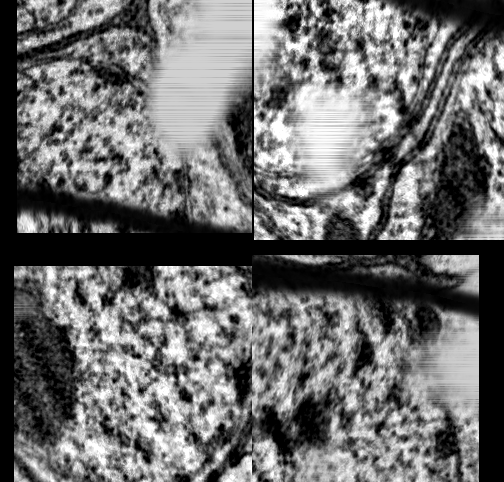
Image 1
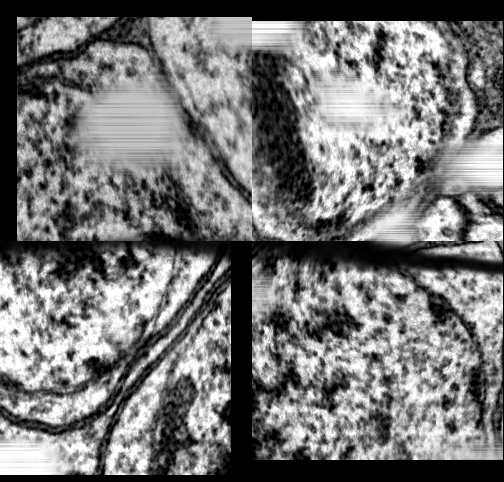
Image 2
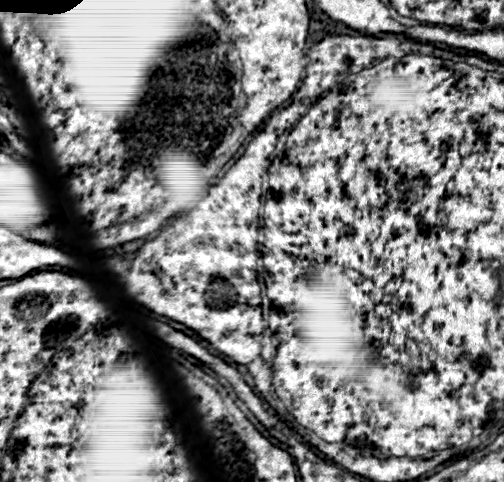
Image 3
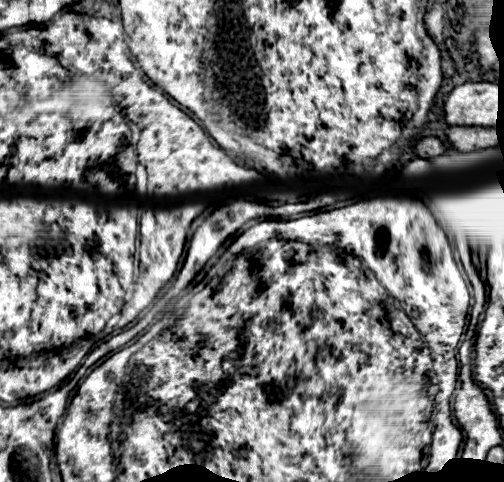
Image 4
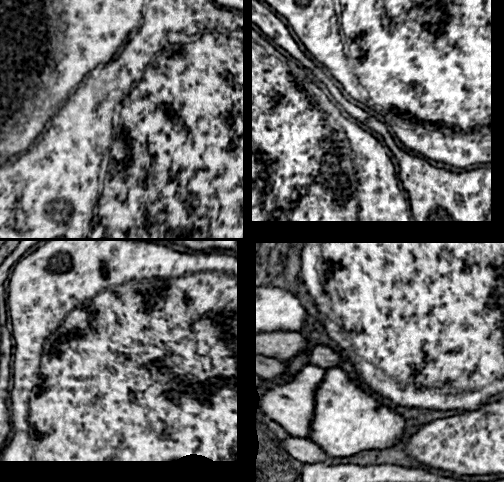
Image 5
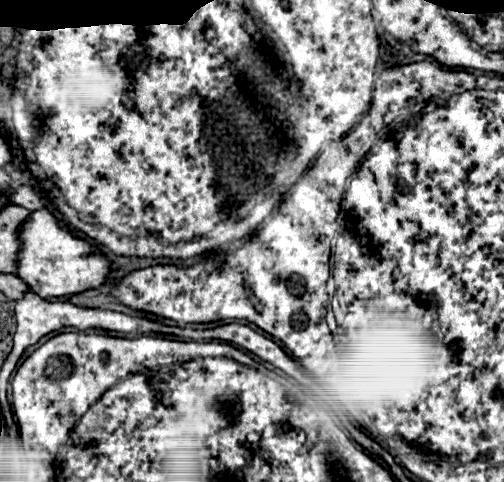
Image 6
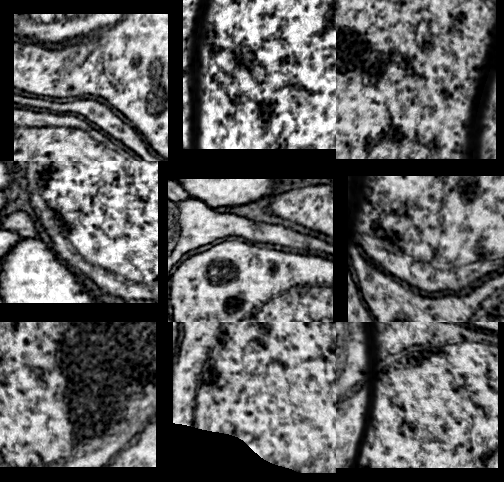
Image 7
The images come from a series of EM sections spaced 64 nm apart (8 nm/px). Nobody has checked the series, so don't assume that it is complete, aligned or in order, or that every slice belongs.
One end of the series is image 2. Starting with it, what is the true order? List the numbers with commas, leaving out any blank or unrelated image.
2, 4, 5, 6, 7, 1, 3

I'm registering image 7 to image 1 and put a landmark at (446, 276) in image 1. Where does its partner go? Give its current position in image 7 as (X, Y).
(225, 203)

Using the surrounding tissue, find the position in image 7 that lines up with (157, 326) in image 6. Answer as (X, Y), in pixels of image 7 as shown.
(328, 244)

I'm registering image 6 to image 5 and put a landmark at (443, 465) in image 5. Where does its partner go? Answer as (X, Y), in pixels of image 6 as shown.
(168, 312)

